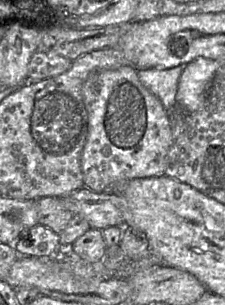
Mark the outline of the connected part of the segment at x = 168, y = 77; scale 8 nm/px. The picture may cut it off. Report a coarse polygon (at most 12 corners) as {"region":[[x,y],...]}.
{"region":[[187,64],[138,70],[141,84],[167,111]]}

